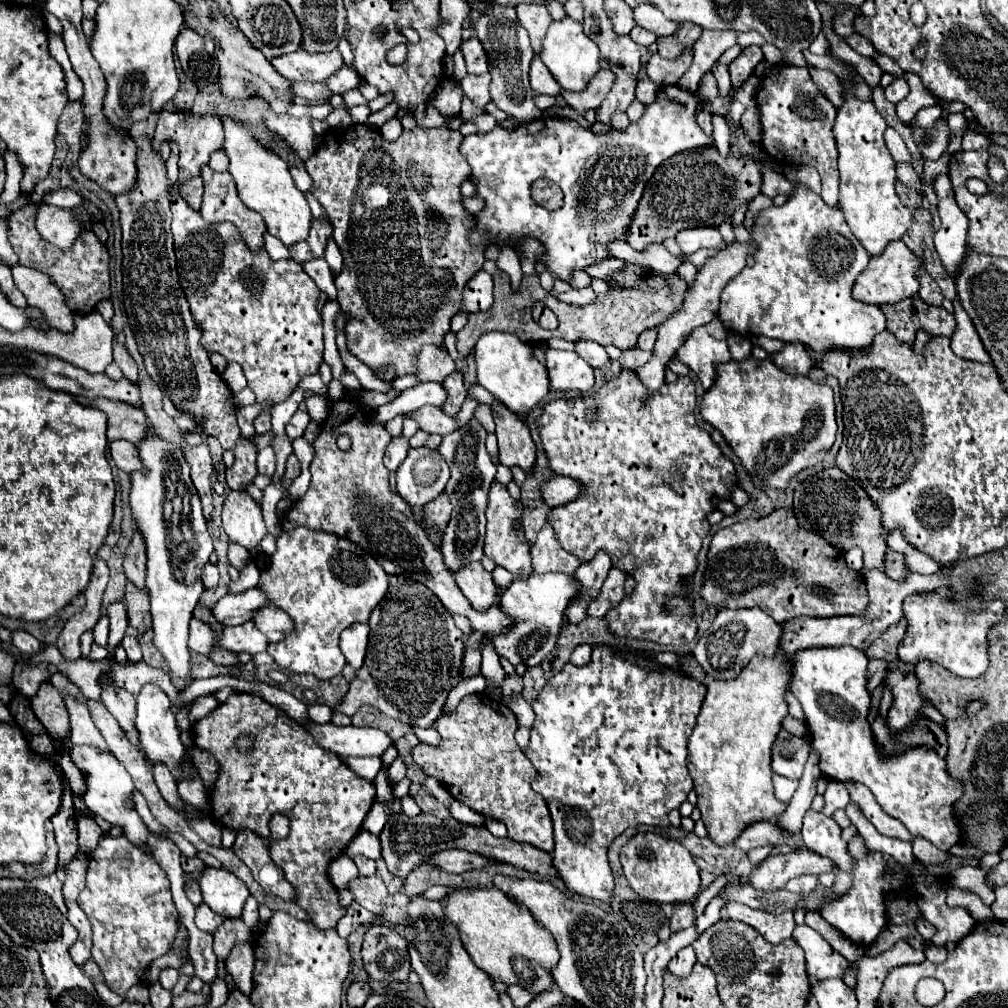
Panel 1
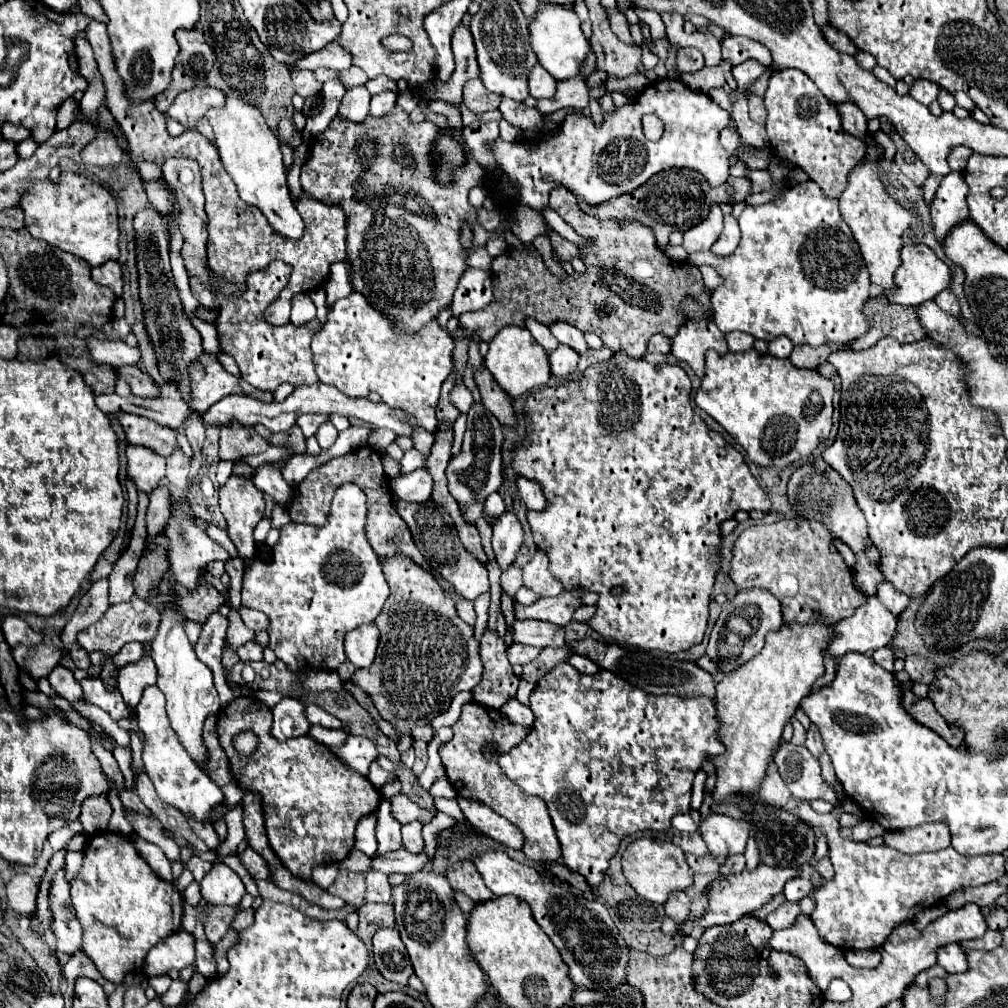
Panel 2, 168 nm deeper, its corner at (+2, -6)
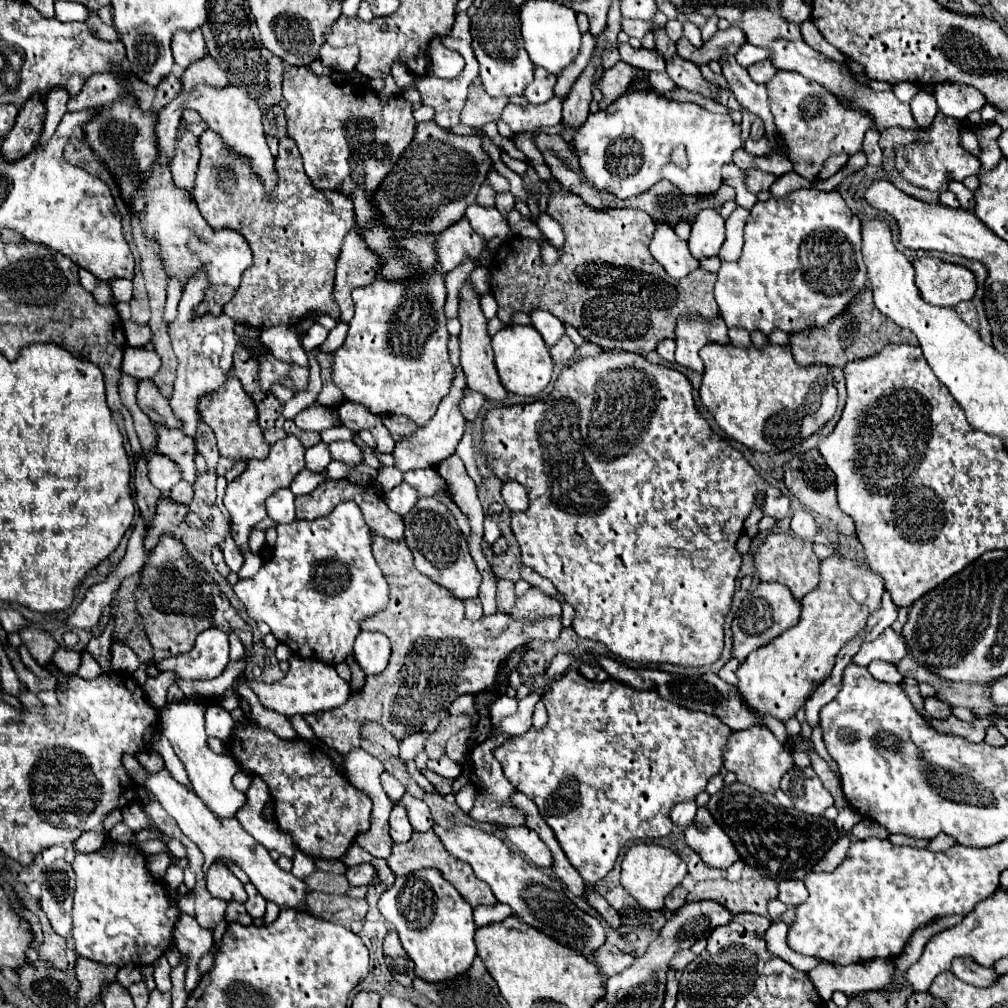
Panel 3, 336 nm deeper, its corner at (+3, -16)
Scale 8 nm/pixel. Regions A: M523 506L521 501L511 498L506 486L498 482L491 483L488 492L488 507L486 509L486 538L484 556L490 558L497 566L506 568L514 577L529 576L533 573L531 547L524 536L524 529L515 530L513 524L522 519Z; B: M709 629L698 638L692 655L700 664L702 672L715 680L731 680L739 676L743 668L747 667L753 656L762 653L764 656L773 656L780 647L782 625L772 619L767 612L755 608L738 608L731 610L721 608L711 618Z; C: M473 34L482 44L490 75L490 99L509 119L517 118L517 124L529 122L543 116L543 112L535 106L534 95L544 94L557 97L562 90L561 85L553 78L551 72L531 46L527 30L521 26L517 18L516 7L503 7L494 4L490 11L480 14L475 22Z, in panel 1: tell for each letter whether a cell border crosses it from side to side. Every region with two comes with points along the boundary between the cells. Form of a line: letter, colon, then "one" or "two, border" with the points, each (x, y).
A: one
B: one
C: two, border (536, 55), (531, 60), (529, 67), (529, 84), (535, 93)

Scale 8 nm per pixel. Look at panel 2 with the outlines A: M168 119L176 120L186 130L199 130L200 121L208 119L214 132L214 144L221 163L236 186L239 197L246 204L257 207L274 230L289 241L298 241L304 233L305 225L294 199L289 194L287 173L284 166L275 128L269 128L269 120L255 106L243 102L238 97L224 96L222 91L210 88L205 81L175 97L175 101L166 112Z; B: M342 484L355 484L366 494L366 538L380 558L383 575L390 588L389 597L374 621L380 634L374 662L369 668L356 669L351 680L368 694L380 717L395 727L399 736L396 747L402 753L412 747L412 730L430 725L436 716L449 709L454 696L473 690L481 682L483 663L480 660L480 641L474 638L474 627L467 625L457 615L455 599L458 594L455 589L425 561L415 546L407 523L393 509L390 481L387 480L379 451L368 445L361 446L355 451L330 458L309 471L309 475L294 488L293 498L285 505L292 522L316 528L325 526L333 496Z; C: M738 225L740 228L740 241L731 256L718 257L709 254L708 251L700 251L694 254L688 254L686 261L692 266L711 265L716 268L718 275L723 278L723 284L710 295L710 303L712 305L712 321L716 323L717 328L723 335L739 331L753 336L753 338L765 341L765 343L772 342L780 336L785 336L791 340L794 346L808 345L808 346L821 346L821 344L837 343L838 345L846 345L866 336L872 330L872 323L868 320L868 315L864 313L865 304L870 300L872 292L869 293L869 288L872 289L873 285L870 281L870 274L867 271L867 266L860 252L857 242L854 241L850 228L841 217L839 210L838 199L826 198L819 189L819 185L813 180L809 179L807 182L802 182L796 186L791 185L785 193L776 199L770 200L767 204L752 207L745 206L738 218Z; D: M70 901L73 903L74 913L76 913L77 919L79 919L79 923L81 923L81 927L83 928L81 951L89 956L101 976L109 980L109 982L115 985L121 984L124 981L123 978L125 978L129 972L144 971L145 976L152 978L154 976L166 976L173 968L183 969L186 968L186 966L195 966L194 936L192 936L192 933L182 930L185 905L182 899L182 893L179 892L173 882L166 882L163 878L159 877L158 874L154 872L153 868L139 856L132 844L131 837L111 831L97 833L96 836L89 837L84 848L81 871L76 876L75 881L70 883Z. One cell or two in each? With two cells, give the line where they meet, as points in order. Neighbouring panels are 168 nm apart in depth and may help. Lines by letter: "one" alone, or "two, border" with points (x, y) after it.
A: two, border (226, 97), (224, 104), (220, 108), (211, 108), (205, 114), (205, 117)
B: two, border (380, 559), (398, 554), (409, 557), (422, 569), (429, 572), (442, 591), (454, 600)
C: one
D: two, border (181, 929), (165, 937), (146, 954), (142, 970)

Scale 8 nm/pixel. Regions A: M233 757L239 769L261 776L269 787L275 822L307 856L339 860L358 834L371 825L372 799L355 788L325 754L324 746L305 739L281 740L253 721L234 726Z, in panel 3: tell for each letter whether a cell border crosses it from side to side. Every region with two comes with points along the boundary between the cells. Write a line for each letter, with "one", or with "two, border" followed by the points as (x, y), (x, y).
A: one

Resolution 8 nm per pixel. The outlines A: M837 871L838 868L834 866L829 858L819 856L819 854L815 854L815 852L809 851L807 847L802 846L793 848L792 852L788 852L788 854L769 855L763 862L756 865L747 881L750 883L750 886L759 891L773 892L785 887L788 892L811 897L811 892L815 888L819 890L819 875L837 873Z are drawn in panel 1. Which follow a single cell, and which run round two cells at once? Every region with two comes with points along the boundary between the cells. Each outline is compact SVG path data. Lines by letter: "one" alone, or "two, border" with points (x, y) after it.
A: two, border (817, 877), (811, 874), (797, 875), (783, 886)

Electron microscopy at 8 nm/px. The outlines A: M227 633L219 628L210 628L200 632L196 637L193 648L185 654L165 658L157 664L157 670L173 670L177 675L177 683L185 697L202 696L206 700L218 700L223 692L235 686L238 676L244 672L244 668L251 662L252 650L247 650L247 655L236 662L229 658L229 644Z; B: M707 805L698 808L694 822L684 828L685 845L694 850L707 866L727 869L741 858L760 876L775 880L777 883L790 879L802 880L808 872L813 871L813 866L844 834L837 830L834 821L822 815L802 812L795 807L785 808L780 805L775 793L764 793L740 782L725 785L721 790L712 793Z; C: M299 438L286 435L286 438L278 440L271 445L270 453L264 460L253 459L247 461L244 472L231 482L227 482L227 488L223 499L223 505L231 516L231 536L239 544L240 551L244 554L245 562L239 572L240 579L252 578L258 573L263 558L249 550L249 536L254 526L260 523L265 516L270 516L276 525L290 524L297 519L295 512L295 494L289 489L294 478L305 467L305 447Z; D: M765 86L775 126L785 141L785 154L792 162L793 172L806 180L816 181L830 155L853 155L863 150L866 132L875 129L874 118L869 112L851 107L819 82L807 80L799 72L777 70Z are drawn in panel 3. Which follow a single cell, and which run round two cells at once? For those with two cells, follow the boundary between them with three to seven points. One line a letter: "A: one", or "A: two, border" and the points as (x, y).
A: two, border (230, 660), (225, 665), (221, 674), (211, 679), (188, 680), (178, 678)
B: two, border (707, 807), (710, 815), (727, 835), (739, 857)
C: two, border (288, 488), (276, 489), (265, 500), (264, 505), (267, 514)
D: one

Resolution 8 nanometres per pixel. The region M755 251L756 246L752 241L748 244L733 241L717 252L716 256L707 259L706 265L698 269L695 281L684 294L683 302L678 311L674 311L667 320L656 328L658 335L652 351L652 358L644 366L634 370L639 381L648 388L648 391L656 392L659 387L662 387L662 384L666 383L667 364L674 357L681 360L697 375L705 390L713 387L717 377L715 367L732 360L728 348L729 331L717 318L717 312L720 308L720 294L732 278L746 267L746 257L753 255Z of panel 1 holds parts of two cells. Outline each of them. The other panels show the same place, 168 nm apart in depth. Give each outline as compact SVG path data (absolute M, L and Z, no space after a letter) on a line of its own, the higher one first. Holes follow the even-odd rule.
M733 241L720 252L717 252L716 256L707 259L706 265L698 269L695 281L684 294L683 302L678 311L674 311L667 320L656 328L658 335L652 351L652 358L644 366L637 367L634 370L639 381L648 388L648 391L656 392L659 387L662 387L662 384L666 383L667 364L676 357L678 348L684 344L694 328L708 324L718 316L721 292L734 276L742 272L743 268L746 267L746 257L753 255L755 251L756 246L752 241L748 244Z
M716 317L708 324L694 328L676 352L676 358L697 375L705 390L715 383L715 367L732 360L728 333Z

